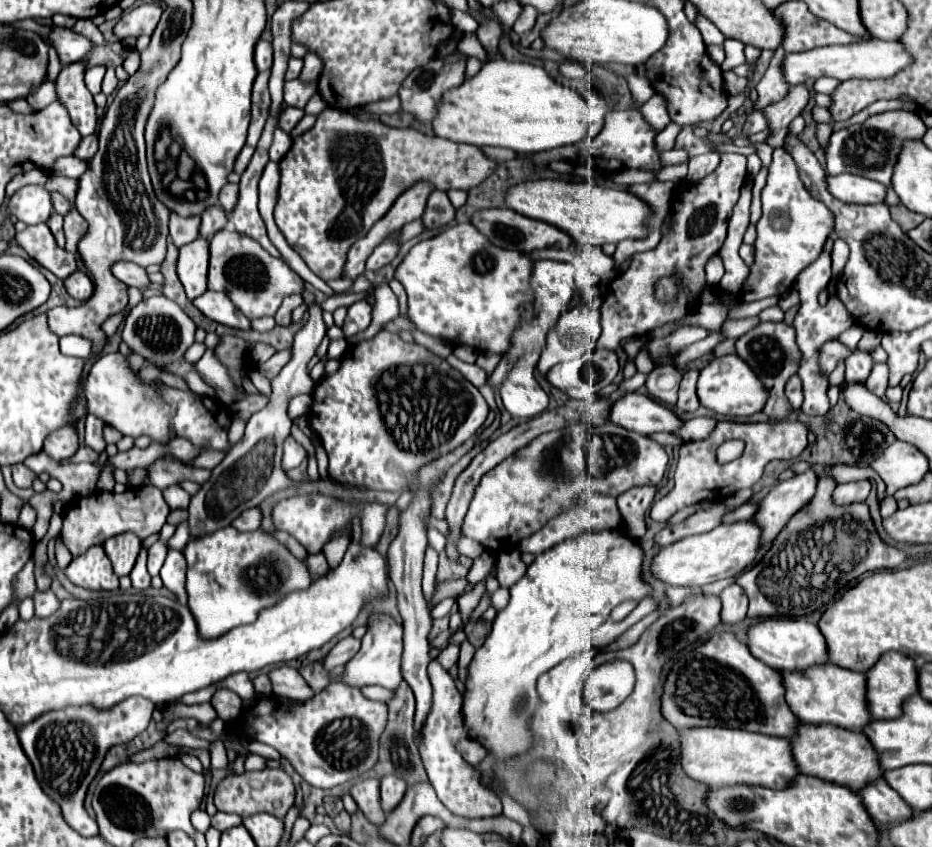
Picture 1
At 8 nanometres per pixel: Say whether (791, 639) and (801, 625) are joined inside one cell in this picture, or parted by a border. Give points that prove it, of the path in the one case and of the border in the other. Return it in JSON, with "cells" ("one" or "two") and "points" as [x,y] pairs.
{"cells":"one","points":[[797,643]]}

